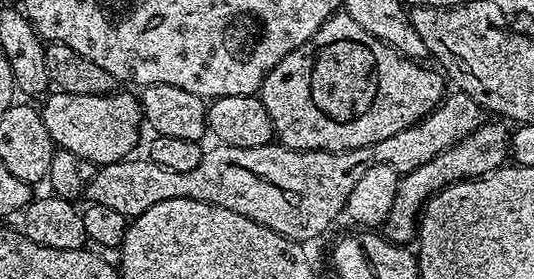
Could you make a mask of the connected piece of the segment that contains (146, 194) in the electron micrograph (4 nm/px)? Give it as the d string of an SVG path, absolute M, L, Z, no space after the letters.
M454 89L446 93L434 110L421 122L408 126L403 132L395 132L395 136L387 136L387 140L379 140L370 146L354 150L292 150L280 144L270 144L259 148L239 148L224 144L214 145L214 150L206 149L201 155L199 164L191 168L191 172L175 172L171 168L163 168L149 161L148 157L130 156L120 162L112 162L106 166L98 166L93 179L84 183L83 194L89 202L107 204L107 208L115 208L127 220L132 220L147 212L151 204L163 204L163 200L199 200L203 204L211 204L219 208L227 208L231 212L239 212L239 216L247 216L247 220L255 220L255 224L271 228L284 238L290 238L298 244L309 244L345 209L347 196L351 196L351 188L359 181L359 176L366 166L387 164L396 174L409 173L419 162L434 155L439 150L446 150L459 139L473 134L481 127L483 111L479 103L471 100L462 90Z

